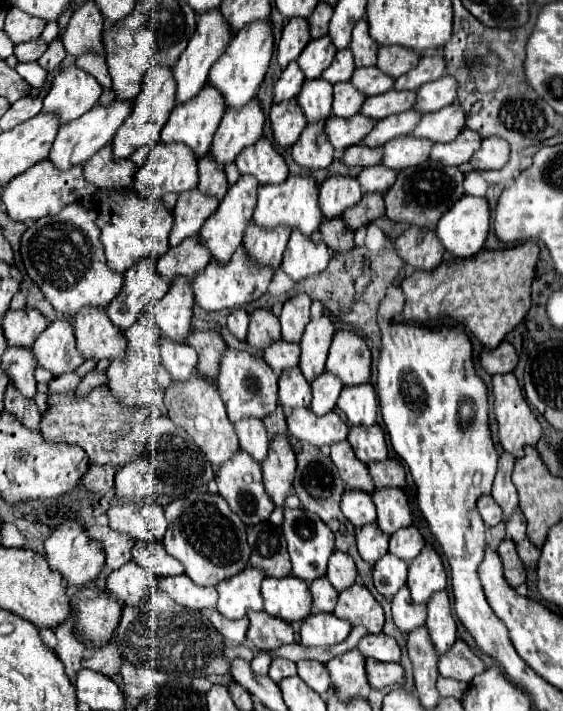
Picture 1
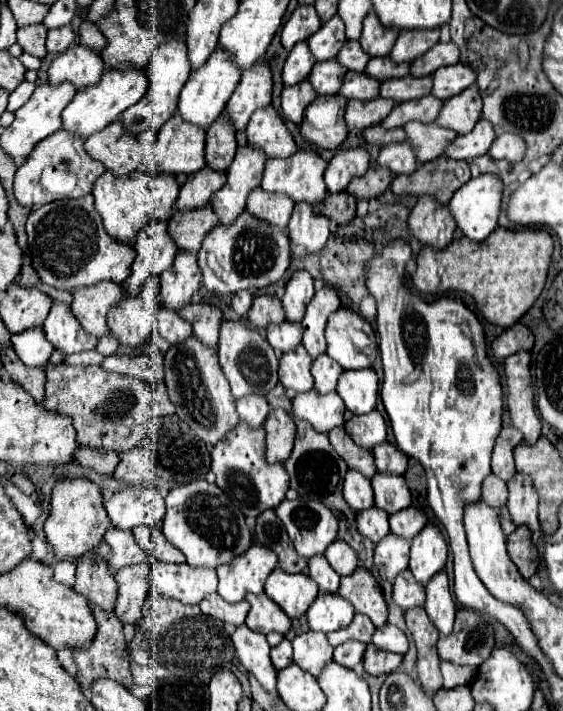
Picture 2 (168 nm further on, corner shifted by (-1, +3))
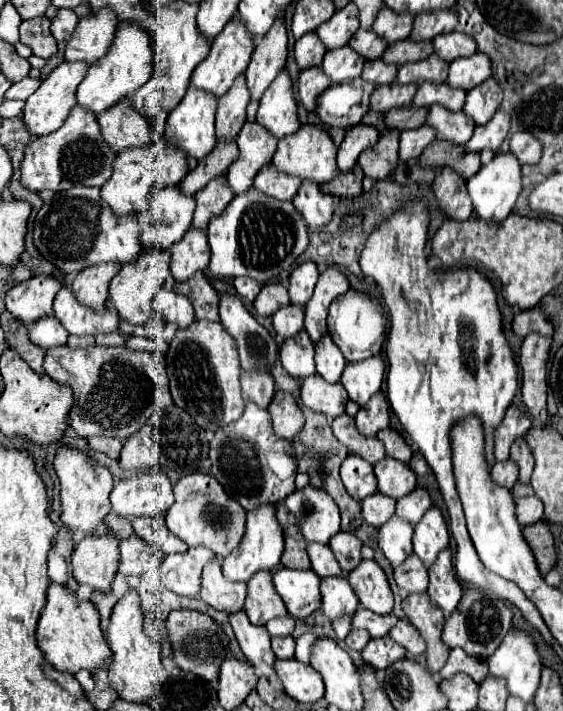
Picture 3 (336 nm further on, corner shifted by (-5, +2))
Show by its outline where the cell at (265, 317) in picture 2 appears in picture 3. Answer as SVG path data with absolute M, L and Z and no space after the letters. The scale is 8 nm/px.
M267 282L267 284L263 284L263 288L257 294L253 304L255 304L257 314L273 316L275 310L279 310L279 306L287 306L289 304L287 288L281 282Z

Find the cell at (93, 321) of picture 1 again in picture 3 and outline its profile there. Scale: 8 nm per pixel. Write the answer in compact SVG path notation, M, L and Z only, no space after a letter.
M107 262L99 266L87 266L85 270L77 272L71 288L73 294L83 302L85 306L91 306L93 310L103 310L107 302L107 290L111 278L119 272L121 264L119 262Z

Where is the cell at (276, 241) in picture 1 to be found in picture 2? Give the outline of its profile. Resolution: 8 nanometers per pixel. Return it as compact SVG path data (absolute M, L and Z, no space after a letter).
M255 189L251 197L247 197L247 213L251 213L257 219L263 219L265 223L277 227L279 231L287 233L287 223L293 213L295 203L287 201L287 197L267 197L263 189Z

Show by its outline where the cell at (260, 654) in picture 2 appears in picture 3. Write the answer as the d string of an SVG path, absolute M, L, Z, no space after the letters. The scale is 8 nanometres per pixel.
M239 610L229 616L229 624L233 626L235 638L245 654L245 658L257 666L261 662L273 666L275 654L271 650L271 636L265 626L255 626L249 622L245 610Z

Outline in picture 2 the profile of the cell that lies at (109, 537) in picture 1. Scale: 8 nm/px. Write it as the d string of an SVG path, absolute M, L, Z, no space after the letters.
M109 527L105 533L105 541L111 547L111 559L109 565L117 571L121 567L127 565L135 565L135 563L143 563L143 549L139 549L139 545L133 539L131 531L123 531L117 527Z

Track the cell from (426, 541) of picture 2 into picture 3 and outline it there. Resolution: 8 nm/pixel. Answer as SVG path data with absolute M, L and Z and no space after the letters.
M431 506L427 514L417 522L413 534L413 552L423 560L425 566L431 566L437 554L449 546L449 532L445 518L439 508Z

